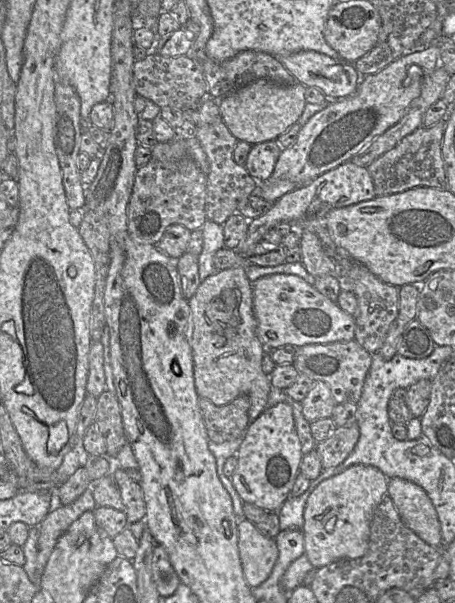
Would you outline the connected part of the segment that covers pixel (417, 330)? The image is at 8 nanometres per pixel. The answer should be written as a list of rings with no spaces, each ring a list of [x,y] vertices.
[[[415,318],[405,327],[397,353],[408,358],[423,359],[433,352],[435,346],[428,329]]]

